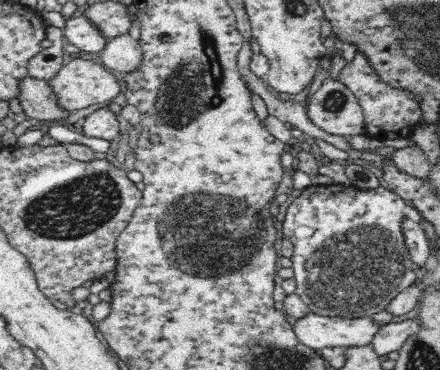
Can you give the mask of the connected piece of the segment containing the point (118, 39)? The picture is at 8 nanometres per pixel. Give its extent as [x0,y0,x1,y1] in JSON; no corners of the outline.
[95,32,141,72]

